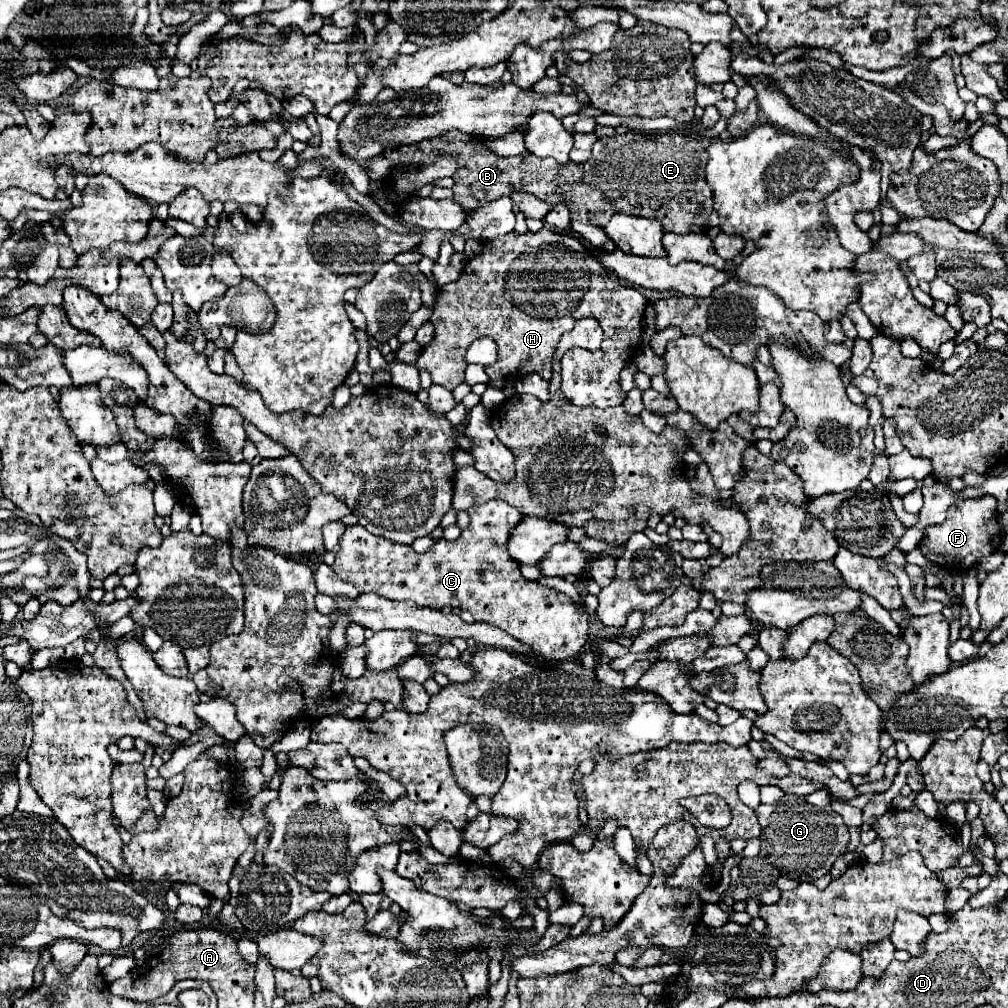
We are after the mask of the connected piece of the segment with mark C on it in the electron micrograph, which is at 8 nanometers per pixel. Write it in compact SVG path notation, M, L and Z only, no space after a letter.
M489 501L485 505L469 507L467 509L471 523L463 529L461 537L457 541L437 541L427 553L415 553L411 545L399 545L387 539L381 539L377 535L371 535L361 525L351 525L345 529L341 537L341 549L335 557L333 571L341 581L347 581L355 585L361 593L377 593L385 599L411 599L421 607L437 607L443 609L445 605L451 605L453 609L469 611L475 621L489 623L493 627L503 629L519 643L527 643L527 649L535 655L541 655L545 659L577 659L581 649L587 643L589 635L589 615L585 613L583 605L577 601L571 603L569 597L561 595L559 591L539 585L535 581L525 581L519 573L519 565L509 559L507 553L507 541L509 531L519 523L523 517L515 507L507 505L505 501Z

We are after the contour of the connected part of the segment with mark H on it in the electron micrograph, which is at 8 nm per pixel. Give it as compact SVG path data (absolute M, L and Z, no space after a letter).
M549 229L537 233L507 233L493 241L481 243L483 253L465 263L465 275L459 281L439 287L431 323L435 327L433 341L419 353L415 367L419 371L429 371L435 385L443 385L453 391L465 379L465 353L469 345L479 337L491 337L497 343L497 363L487 365L485 371L489 379L507 379L515 381L521 375L539 373L543 379L551 379L551 355L561 339L561 333L573 329L577 319L593 317L605 331L601 348L594 352L585 349L571 349L561 359L563 385L561 391L573 405L579 407L613 407L625 401L625 393L619 385L619 371L629 359L641 349L641 319L647 307L647 299L635 287L623 285L619 279L613 279L587 251L585 247L569 235L561 235Z

